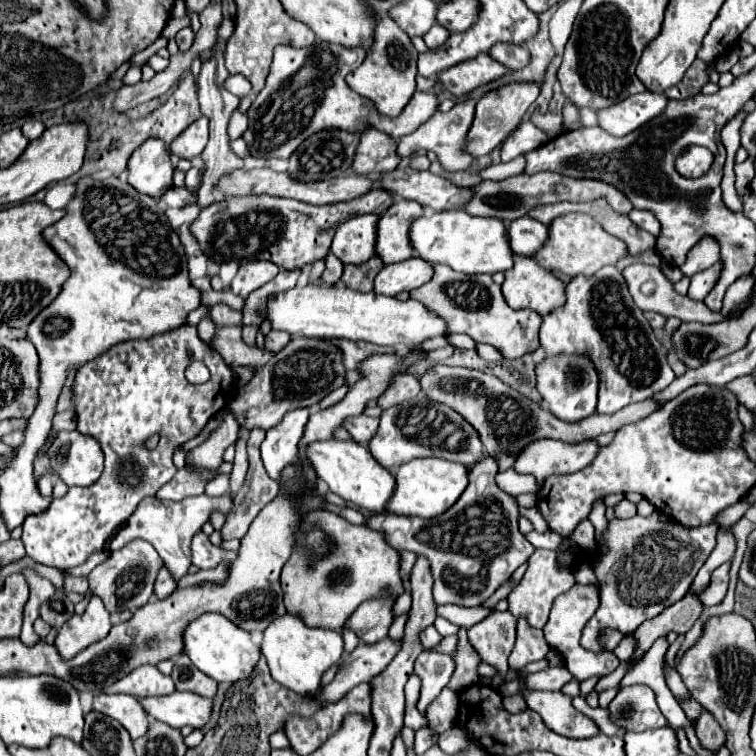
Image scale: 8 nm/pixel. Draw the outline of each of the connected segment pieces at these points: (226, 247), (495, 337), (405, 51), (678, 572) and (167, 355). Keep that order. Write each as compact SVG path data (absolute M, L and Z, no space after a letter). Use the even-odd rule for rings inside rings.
M377 187L371 193L335 205L311 205L297 199L283 199L273 195L249 195L249 197L225 197L209 207L203 207L197 219L191 223L191 235L201 245L201 251L213 263L243 263L253 259L265 259L285 269L303 267L317 259L323 259L333 239L333 227L365 213L381 215L393 205L393 195Z
M435 265L433 279L423 287L413 289L411 299L435 309L435 313L451 325L451 333L467 333L477 343L495 345L505 359L517 359L539 349L539 313L531 309L511 309L503 299L501 287L493 283L491 275L465 275L447 269L447 265Z
M383 15L375 27L373 45L369 49L365 61L347 75L347 83L359 95L371 99L379 113L397 117L401 109L407 105L411 95L415 93L415 77L417 77L417 49L411 43L411 37L403 33L403 29L391 21L389 15Z
M655 511L651 517L611 519L605 533L607 551L589 557L591 567L601 583L601 605L583 629L581 645L589 651L605 651L601 635L605 629L621 633L635 631L643 621L653 619L665 607L679 601L691 587L697 571L707 561L717 543L719 527L715 523L695 529L683 529L683 525L671 525L669 517Z
M185 325L183 329L175 329L175 333L167 333L167 337L151 337L151 341L125 341L123 345L115 345L115 349L103 353L95 361L89 361L79 369L73 381L73 403L77 413L77 429L87 431L101 443L105 453L105 469L103 475L89 487L71 487L65 497L53 499L47 513L31 515L23 523L23 537L27 555L39 563L47 563L53 567L69 569L77 567L87 561L87 557L103 549L107 539L121 527L137 509L137 505L153 497L161 489L161 469L163 463L173 463L175 449L195 435L207 425L207 421L217 415L225 403L229 403L229 387L233 387L233 373L231 367L215 353L209 345L205 345L199 335L197 327ZM193 359L201 359L211 369L211 379L203 385L191 385L185 379L185 369ZM197 407L197 417L191 417L191 409ZM155 433L161 435L157 449L147 449L145 443Z

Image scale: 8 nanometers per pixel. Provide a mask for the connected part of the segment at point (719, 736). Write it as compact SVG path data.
M703 709L701 717L695 723L695 731L697 731L697 737L699 737L701 745L707 747L709 751L717 751L721 745L725 745L725 731L723 731L723 727L717 723L713 713L709 713L705 709Z

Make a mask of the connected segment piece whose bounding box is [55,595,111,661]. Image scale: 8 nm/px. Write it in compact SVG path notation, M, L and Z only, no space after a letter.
M93 595L83 615L73 615L57 633L55 649L59 655L69 661L77 653L81 653L87 645L103 639L111 629L109 611L105 609L103 601Z

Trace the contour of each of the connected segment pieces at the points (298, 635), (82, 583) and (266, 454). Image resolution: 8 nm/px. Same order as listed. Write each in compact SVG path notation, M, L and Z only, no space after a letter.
M283 615L271 623L263 633L261 651L271 669L271 677L283 687L299 693L313 695L321 687L321 677L343 657L343 637L331 629L307 627L299 617Z
M67 577L67 579L65 579L65 589L85 595L87 589L89 589L89 587L87 587L87 579L85 579L85 577Z
M309 407L285 413L283 421L273 429L269 429L265 441L261 443L261 457L265 469L277 483L281 483L283 467L297 461L297 443L303 435L307 419L309 419Z

